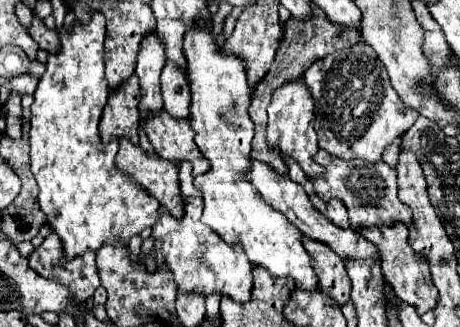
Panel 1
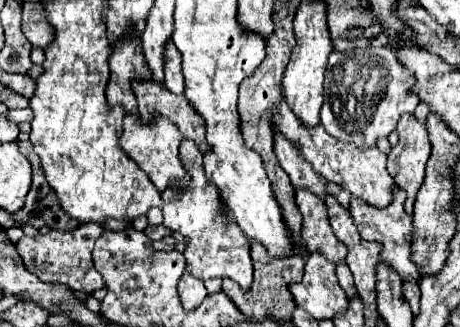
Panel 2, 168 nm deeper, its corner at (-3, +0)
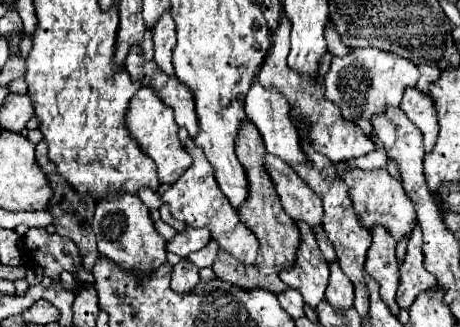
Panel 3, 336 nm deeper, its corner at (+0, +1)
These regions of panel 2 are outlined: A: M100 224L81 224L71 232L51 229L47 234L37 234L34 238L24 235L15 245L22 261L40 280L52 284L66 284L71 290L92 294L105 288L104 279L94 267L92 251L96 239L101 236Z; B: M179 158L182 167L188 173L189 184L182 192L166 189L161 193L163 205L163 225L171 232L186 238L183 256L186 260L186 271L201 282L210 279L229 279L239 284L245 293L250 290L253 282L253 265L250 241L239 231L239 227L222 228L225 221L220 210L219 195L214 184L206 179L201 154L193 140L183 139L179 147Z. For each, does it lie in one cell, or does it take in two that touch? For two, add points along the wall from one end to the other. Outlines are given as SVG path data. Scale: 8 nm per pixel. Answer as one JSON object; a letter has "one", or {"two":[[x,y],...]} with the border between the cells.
{"A":"one","B":"one"}

